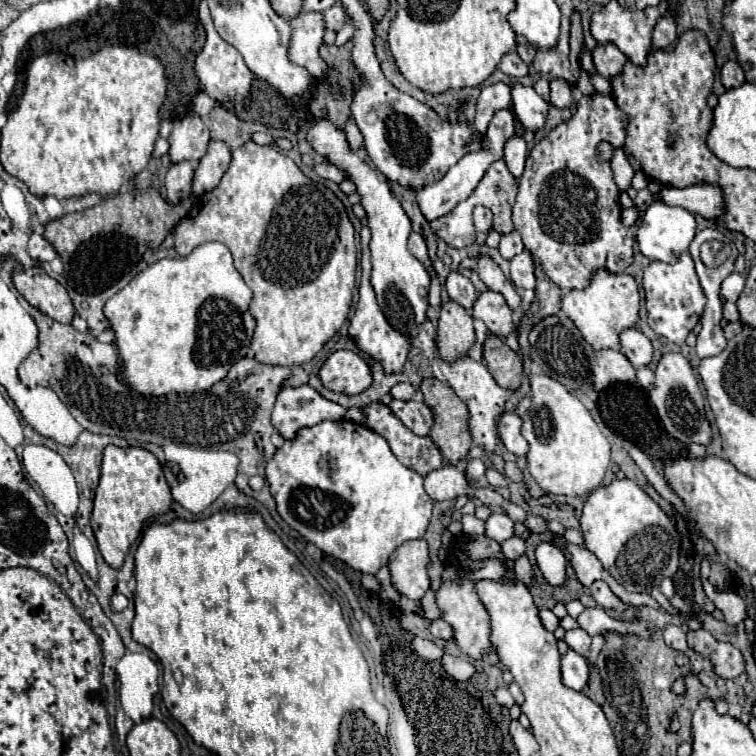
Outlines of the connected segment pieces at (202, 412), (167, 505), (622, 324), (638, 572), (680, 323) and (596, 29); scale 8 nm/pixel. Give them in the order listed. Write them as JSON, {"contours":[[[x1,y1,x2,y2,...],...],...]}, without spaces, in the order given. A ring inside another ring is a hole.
{"contours":[[[23,299,23,303,21,303,23,307,25,307,25,311,29,311,29,315,33,315,33,319,35,319,35,323,37,323,37,329,39,329,39,345,29,353,29,357,27,359,23,359,23,363,21,363,21,367,19,367,19,379,27,385,27,387,37,387,37,385,41,385,41,387,53,387,53,391,57,391,57,395,59,395,59,399,67,405,67,409,71,411,71,415,77,419,77,423,85,429,85,431,89,431,89,433,97,433,97,435,113,435,113,437,123,437,123,439,129,439,129,441,139,441,139,443,155,443,155,445,161,445,161,447,165,447,165,445,169,445,169,443,173,443,173,427,175,427,175,443,183,443,183,445,191,445,191,447,205,447,205,425,207,425,207,447,213,447,213,449,223,449,223,451,233,451,237,457,239,457,239,473,237,473,237,479,235,479,235,485,237,485,237,489,241,491,241,493,245,493,245,495,251,495,251,497,255,497,259,503,263,503,265,507,267,507,267,511,271,513,271,517,283,527,283,529,287,529,285,525,283,525,283,521,281,521,281,517,277,515,277,511,275,511,275,501,273,501,273,497,271,497,271,493,269,493,269,487,265,485,261,491,253,491,251,487,249,487,249,479,253,477,253,475,261,475,261,477,265,477,265,463,269,461,269,457,271,457,271,453,275,453,275,447,271,447,271,441,269,441,269,437,271,437,271,421,269,421,269,417,271,417,271,409,273,409,273,405,275,405,275,395,279,393,279,389,283,387,283,381,289,377,289,373,291,373,291,369,289,367,271,367,271,365,263,365,263,363,259,363,257,359,253,359,253,357,243,357,241,361,237,361,233,367,231,367,231,371,229,371,229,375,227,375,227,379,223,379,223,381,219,381,217,385,213,385,211,387,211,391,203,391,203,393,193,393,193,395,163,395,163,397,145,397,145,395,141,395,141,393,137,393,137,391,133,391,133,389,129,389,127,385,123,385,123,383,119,383,117,381,117,369,115,367,119,367,119,357,117,357,117,349,115,349,115,345,113,343,107,343,107,345,103,345,103,343,99,343,95,337,91,337,89,333,77,333,77,331,73,331,69,325,61,325,59,321,55,321,55,319,51,319,51,317,47,317,47,315,43,315,41,311,37,311,35,307,31,307,25,299]],[[113,447,103,453,101,481,95,493,95,507,91,515,91,529,95,533,99,551,107,565,121,569,129,547,137,541,147,519,163,515,171,509,173,497,163,477,163,469,153,453,141,447]],[[597,271,583,291,569,291,561,299,561,311,575,323,585,341,597,349,619,349,619,333,633,327,639,317,639,289,631,275]],[[617,479,607,487,597,487,589,499,585,501,581,515,581,531,585,537,585,547,597,555,603,569,611,573,611,577,621,583,629,591,647,591,661,583,661,579,671,577,679,567,679,547,681,539,675,525,661,511,661,507,631,479]],[[685,251,673,265,651,261,651,265,645,269,645,307,647,323,657,335,677,345,685,343,687,335,699,323,705,309,705,293,703,287,699,285,689,251]],[[611,1,609,5,605,5,601,11,591,15,591,33,595,37,595,41,601,43,613,43,615,47,619,47,619,51,633,63,639,67,645,67,647,63,647,55,651,53,651,29,657,23,657,19,661,15,665,15,665,7,669,7,669,3,661,3,661,11,657,9,657,13,633,13,627,11,623,7,619,7,617,1]]]}

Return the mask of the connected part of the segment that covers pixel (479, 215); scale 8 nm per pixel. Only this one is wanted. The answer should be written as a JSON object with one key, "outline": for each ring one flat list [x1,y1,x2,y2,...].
{"outline":[[477,205,473,209,473,219,475,219,475,227,479,229,479,235,477,235,477,245,483,247,485,245,485,239,487,239,487,231,491,227,491,219,493,219,493,213,483,207,483,205]]}

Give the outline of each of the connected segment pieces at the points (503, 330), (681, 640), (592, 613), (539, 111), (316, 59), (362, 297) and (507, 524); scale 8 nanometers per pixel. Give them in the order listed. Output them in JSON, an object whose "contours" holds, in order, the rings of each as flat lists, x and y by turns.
{"contours":[[[493,291,481,293,473,305,473,317,481,319,487,325,487,329,497,337,505,337,513,331,511,315,513,313,507,307,505,299]],[[667,625,665,631,663,631,663,635,665,635,665,643,669,647,673,647,677,651,687,651,687,637,685,637,685,633,683,633,681,627]],[[599,605,593,609,585,609,579,617,577,623,583,631,589,635,597,633,607,633,607,631,617,631,617,633,635,633,639,637,649,637,647,623,627,623,627,621,615,621,611,619]],[[511,83,511,99,513,99,513,113,525,127,537,131,545,125,547,101,539,97,531,85]],[[301,11,293,21,293,39,289,45,289,57,293,63,303,65,315,77,315,81,327,75,327,63,319,57,319,47,323,39,323,15]],[[363,225,363,229,361,229,361,283,359,283,359,303,357,303,355,315,353,315,351,321,349,321,347,333,349,333,349,337,355,339,357,347,359,347,365,355,369,355,369,357,373,357,375,361,379,361,381,367,383,367,383,371,391,375,391,373,403,371,407,353,409,353,409,349,411,349,411,345,413,345,413,339,411,339,409,335,403,335,403,333,399,333,397,329,391,327,391,323,385,319,385,315,383,315,383,311,381,311,381,307,379,307,379,303,377,303,377,299,375,299,375,291,373,291,371,283,369,283,369,275,371,275,369,237,371,237,371,233,369,233,367,225]],[[493,513,485,521,485,535,501,544,514,536,514,525,507,513]]]}

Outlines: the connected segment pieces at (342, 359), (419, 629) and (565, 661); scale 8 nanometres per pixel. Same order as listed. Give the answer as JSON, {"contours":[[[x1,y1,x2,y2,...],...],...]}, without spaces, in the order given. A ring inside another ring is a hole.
{"contours":[[[345,349,331,353,317,377,325,389,345,395,359,395,373,381,367,363,357,353]],[[402,612,399,618,399,624,401,628,412,632,414,635,434,641,439,647,445,646,446,642,444,640,434,638,431,633,429,633,427,621,416,613]],[[567,651,561,659,561,679,573,691,583,691,589,679,589,663,575,651]]]}

